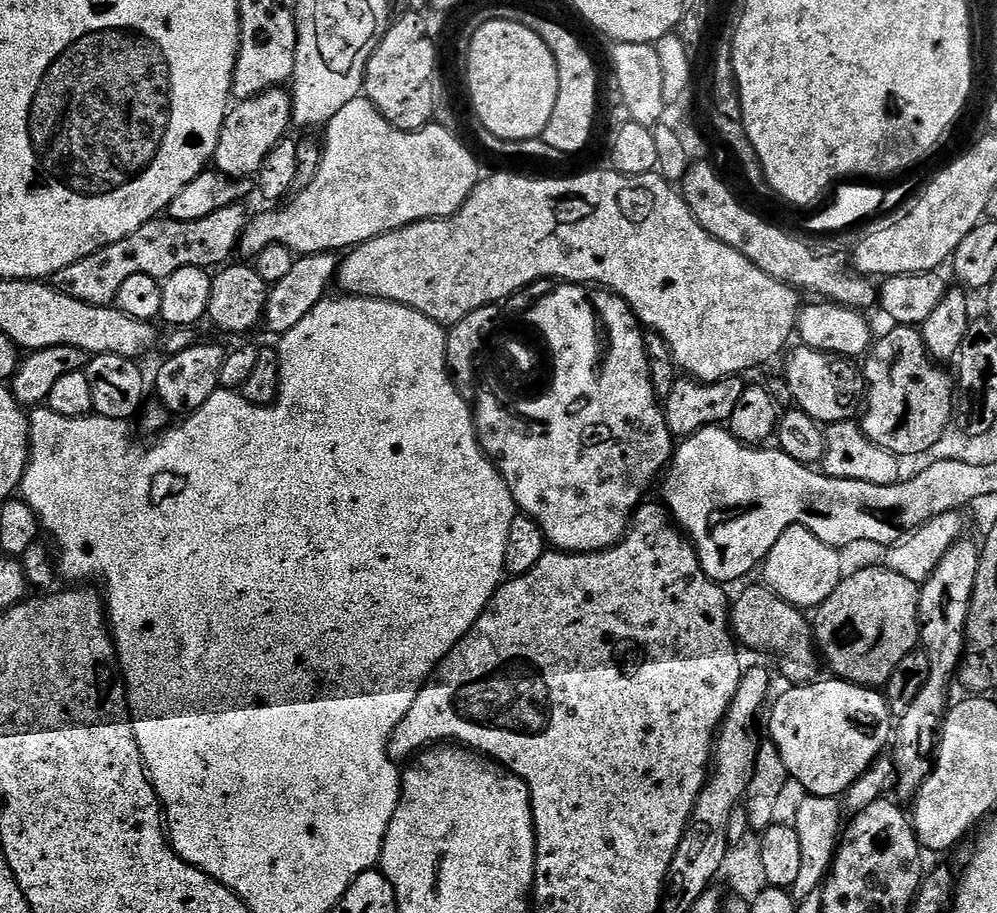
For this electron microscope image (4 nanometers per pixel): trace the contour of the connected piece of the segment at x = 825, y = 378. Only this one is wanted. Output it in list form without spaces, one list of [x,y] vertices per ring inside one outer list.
[[[803,346],[794,348],[783,360],[784,380],[788,383],[789,394],[796,399],[795,407],[821,426],[847,421],[852,416],[852,407],[855,404],[857,407],[862,396],[861,369],[857,365],[855,368],[851,359],[831,352],[815,352]]]

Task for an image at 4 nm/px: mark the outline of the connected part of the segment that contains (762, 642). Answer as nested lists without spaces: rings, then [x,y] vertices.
[[[757,582],[752,584],[740,597],[733,599],[730,604],[730,623],[732,634],[741,645],[753,648],[756,652],[769,652],[776,659],[776,664],[780,667],[782,675],[788,679],[787,683],[792,686],[803,686],[817,679],[816,660],[818,664],[818,649],[814,639],[814,628],[803,611],[795,608],[790,602],[786,602],[777,592]]]

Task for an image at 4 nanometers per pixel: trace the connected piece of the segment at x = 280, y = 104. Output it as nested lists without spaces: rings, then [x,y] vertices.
[[[283,87],[233,103],[218,138],[215,171],[233,178],[255,177],[267,156],[289,135],[288,128],[292,127],[292,94]]]

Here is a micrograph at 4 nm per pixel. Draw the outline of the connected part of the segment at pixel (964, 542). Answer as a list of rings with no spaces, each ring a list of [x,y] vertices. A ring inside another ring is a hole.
[[[961,538],[950,546],[950,550],[944,552],[942,562],[929,574],[927,580],[920,585],[920,601],[918,602],[918,622],[920,623],[920,643],[919,647],[926,654],[930,662],[930,678],[926,686],[914,698],[914,702],[905,712],[899,716],[894,724],[894,748],[896,750],[890,754],[890,759],[896,766],[894,777],[894,792],[901,801],[915,801],[916,792],[926,782],[926,778],[932,773],[932,765],[936,758],[936,745],[940,738],[940,725],[944,722],[944,717],[948,714],[950,699],[948,700],[948,687],[952,680],[957,679],[960,671],[960,661],[964,655],[964,631],[968,621],[968,611],[972,601],[972,591],[974,590],[974,578],[978,574],[978,562],[980,561],[980,550],[977,541]]]

